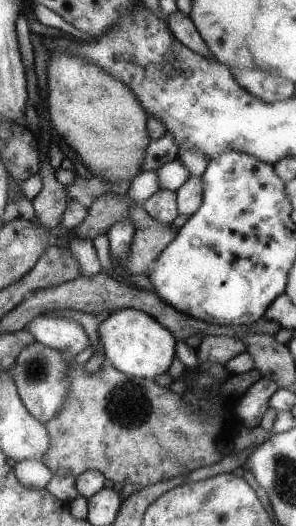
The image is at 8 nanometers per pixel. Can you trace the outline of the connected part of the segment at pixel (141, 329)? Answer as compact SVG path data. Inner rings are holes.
M138 309L115 310L104 317L97 327L102 344L103 356L115 369L128 376L152 380L158 374L166 373L174 356L177 339L156 318Z

